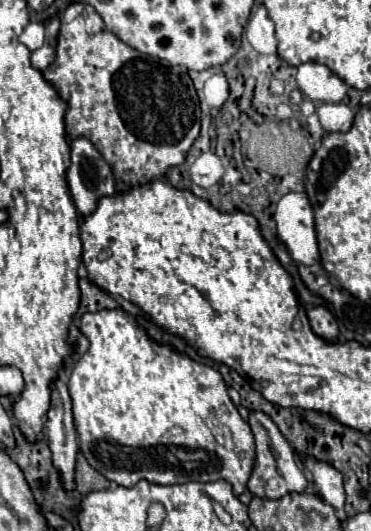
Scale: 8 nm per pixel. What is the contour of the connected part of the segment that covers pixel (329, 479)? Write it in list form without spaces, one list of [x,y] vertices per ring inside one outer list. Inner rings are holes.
[[[303,461],[303,465],[319,488],[319,497],[333,509],[343,509],[345,490],[341,471],[324,461]]]

